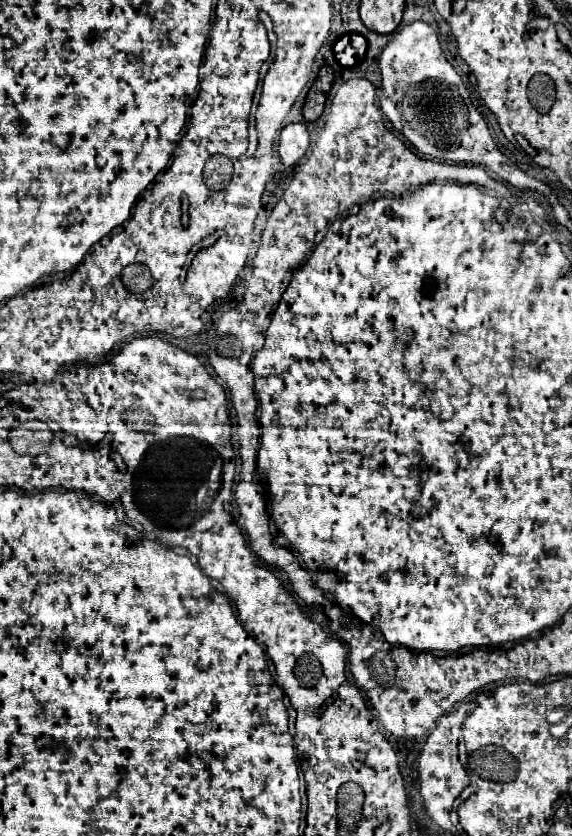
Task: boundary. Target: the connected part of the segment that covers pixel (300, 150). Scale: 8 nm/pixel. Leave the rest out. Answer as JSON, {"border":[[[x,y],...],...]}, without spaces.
{"border":[[[287,124],[279,136],[279,156],[285,166],[293,166],[309,148],[305,124]]]}

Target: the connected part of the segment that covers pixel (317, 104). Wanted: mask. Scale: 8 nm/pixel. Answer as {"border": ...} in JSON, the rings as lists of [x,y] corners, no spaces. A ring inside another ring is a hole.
{"border":[[[311,90],[303,108],[303,116],[307,122],[317,120],[323,114],[323,104],[325,104],[325,94],[319,90]]]}

